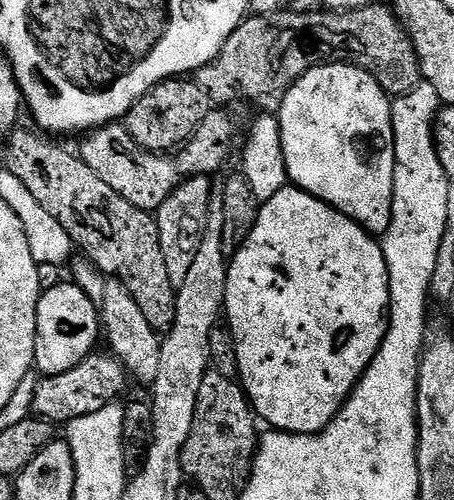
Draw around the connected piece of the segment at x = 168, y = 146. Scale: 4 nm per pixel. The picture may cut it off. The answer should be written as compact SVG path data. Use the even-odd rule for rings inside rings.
M170 79L162 85L157 85L135 107L131 107L129 116L124 118L123 124L129 130L129 134L144 149L150 149L152 153L168 154L176 151L192 137L194 131L207 119L211 108L211 99L203 91L203 87L197 85L193 79Z

